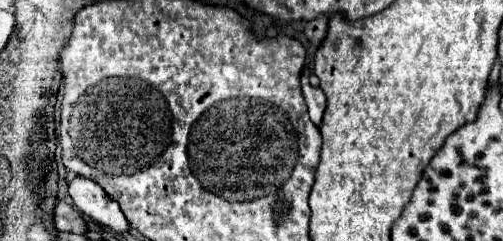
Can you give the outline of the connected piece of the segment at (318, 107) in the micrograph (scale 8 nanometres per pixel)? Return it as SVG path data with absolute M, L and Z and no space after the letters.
M309 67L303 69L303 95L305 95L305 101L307 101L307 107L309 107L309 117L311 121L319 127L321 125L321 117L323 117L323 111L325 111L325 95L321 89L313 89L309 85Z

